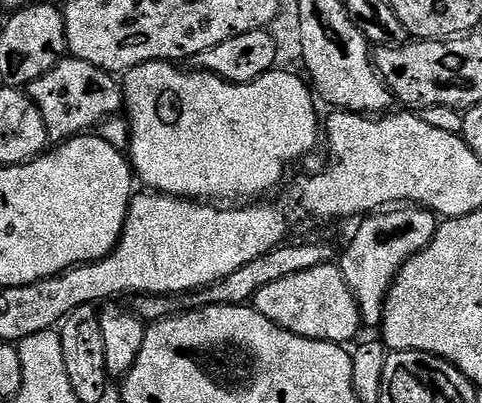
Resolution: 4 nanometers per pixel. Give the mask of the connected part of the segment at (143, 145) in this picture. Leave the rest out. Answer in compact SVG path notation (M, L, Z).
M149 61L143 65L137 65L127 69L121 78L122 103L124 106L124 116L130 123L130 147L128 150L128 160L131 169L134 170L135 178L142 181L147 190L157 191L172 197L183 199L218 199L214 197L250 197L246 199L258 199L261 193L270 193L282 181L282 176L286 173L286 165L293 161L298 161L301 157L306 157L317 145L320 145L320 117L318 121L318 109L314 106L316 102L315 94L311 86L305 80L302 81L294 73L285 73L282 67L265 73L260 79L250 82L249 85L233 85L230 81L225 81L222 77L217 77L215 73L197 71L189 73L177 64L168 61Z

